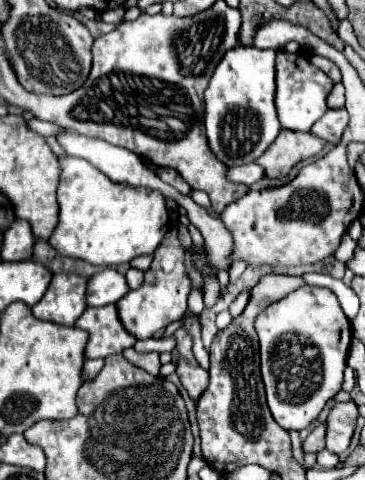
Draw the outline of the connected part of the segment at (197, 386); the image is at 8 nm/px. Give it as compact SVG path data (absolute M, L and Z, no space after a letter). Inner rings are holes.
M179 329L175 331L177 349L179 349L179 363L177 363L177 375L181 385L187 389L189 397L197 403L197 399L203 395L203 391L209 385L209 373L197 367L197 361L193 359L193 337L187 335L187 331Z

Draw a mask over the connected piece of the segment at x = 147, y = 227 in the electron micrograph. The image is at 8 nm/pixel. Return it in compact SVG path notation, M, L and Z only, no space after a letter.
M63 157L61 163L61 183L57 189L59 197L59 225L49 237L49 243L67 257L77 257L83 261L89 261L97 267L109 267L127 263L133 257L153 253L157 245L161 243L165 235L165 223L169 219L165 197L161 191L147 189L147 187L131 187L127 183L113 183L105 173L101 173L97 167L93 167L89 161L79 157Z

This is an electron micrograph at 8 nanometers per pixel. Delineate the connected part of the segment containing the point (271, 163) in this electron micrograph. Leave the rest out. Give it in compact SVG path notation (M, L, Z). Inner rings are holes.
M281 131L281 135L273 141L273 147L269 147L257 163L265 167L267 177L283 177L295 163L317 155L323 147L325 141L309 131Z

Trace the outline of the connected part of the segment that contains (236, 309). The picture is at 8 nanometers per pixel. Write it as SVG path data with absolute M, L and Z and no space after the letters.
M243 291L243 293L241 293L241 295L231 303L229 313L231 313L233 317L241 315L241 313L243 313L243 309L245 309L245 305L247 305L247 301L249 301L249 291Z

